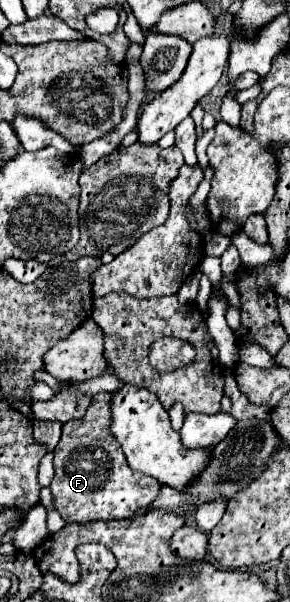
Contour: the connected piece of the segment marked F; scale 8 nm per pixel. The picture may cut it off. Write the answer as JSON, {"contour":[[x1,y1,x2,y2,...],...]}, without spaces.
{"contour":[[102,392,96,396,96,400,90,402,86,414,78,420,70,420,62,426,62,438,54,450,54,480,50,484,52,490,52,506,58,510,58,514,66,522,92,522,92,520,120,520,130,518,138,508,148,506,160,490,160,484,142,472,134,472,116,440,108,432,110,424,110,412,108,412,108,392]]}

